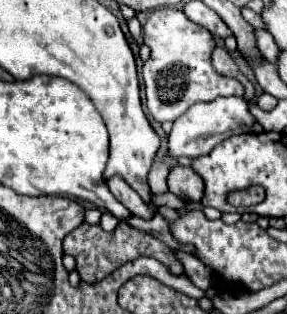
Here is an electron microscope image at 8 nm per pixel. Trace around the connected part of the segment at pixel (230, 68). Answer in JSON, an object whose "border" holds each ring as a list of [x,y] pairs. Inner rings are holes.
{"border":[[[215,47],[215,51],[212,53],[212,64],[219,75],[233,77],[233,79],[237,79],[237,81],[245,87],[245,99],[247,99],[247,101],[253,99],[253,85],[251,85],[251,83],[247,81],[247,77],[237,69],[235,61],[231,59],[231,55],[225,47]]]}

